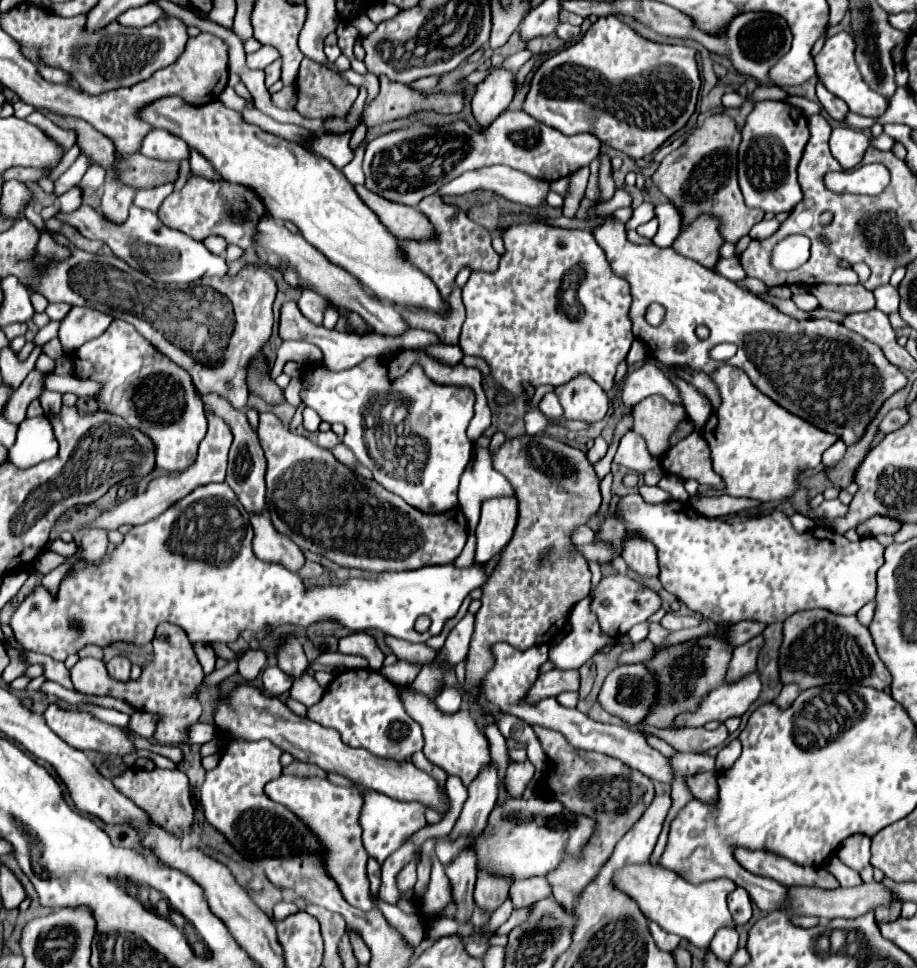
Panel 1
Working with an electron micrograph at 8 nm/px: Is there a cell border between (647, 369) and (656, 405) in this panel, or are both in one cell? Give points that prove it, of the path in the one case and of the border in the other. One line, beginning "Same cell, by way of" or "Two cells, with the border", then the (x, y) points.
Two cells, with the border (631, 409), (638, 402), (644, 400), (644, 398), (653, 395), (663, 396), (668, 402), (675, 405), (683, 405)

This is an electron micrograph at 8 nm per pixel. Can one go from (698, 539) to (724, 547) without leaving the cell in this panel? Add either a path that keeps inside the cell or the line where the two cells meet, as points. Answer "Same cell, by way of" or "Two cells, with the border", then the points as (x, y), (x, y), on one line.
Same cell, by way of (714, 539), (721, 552)

